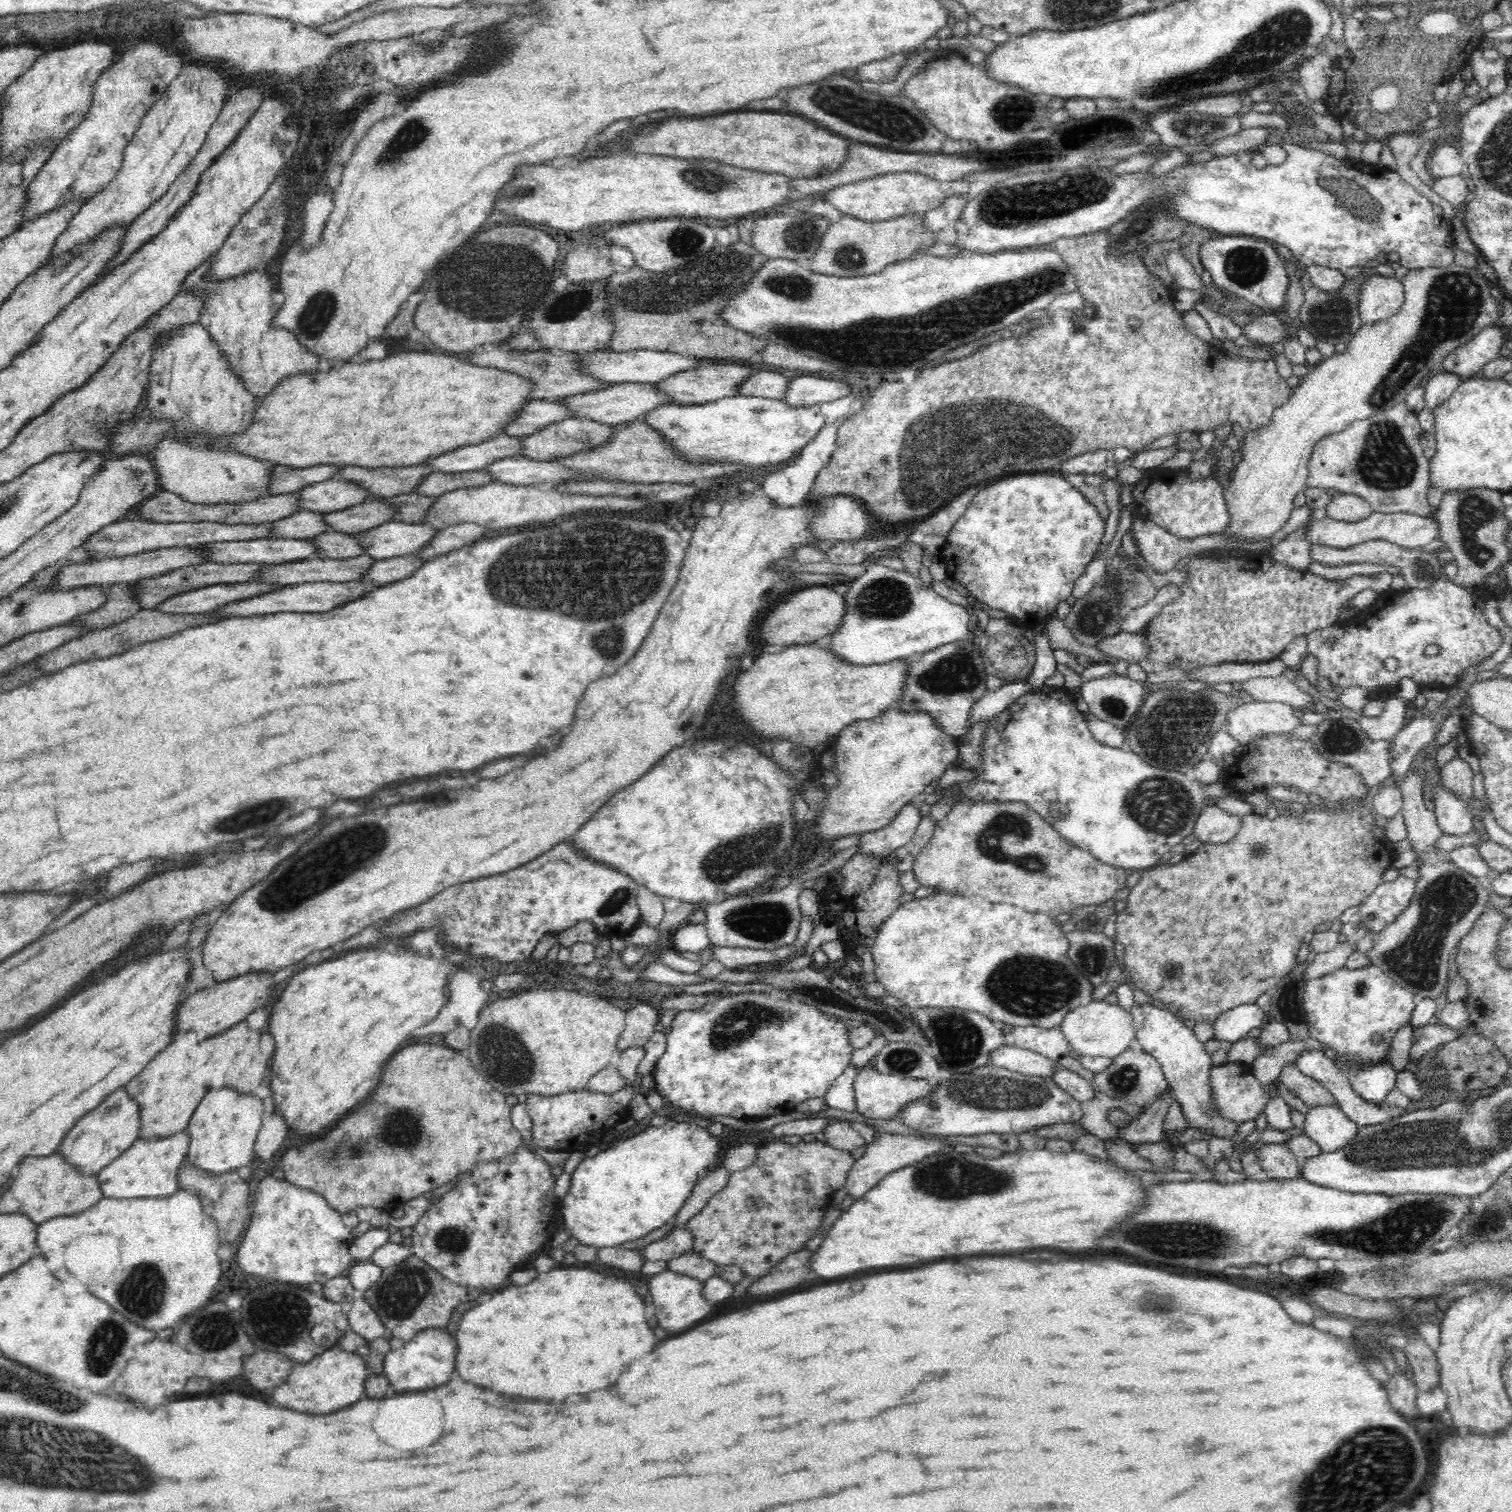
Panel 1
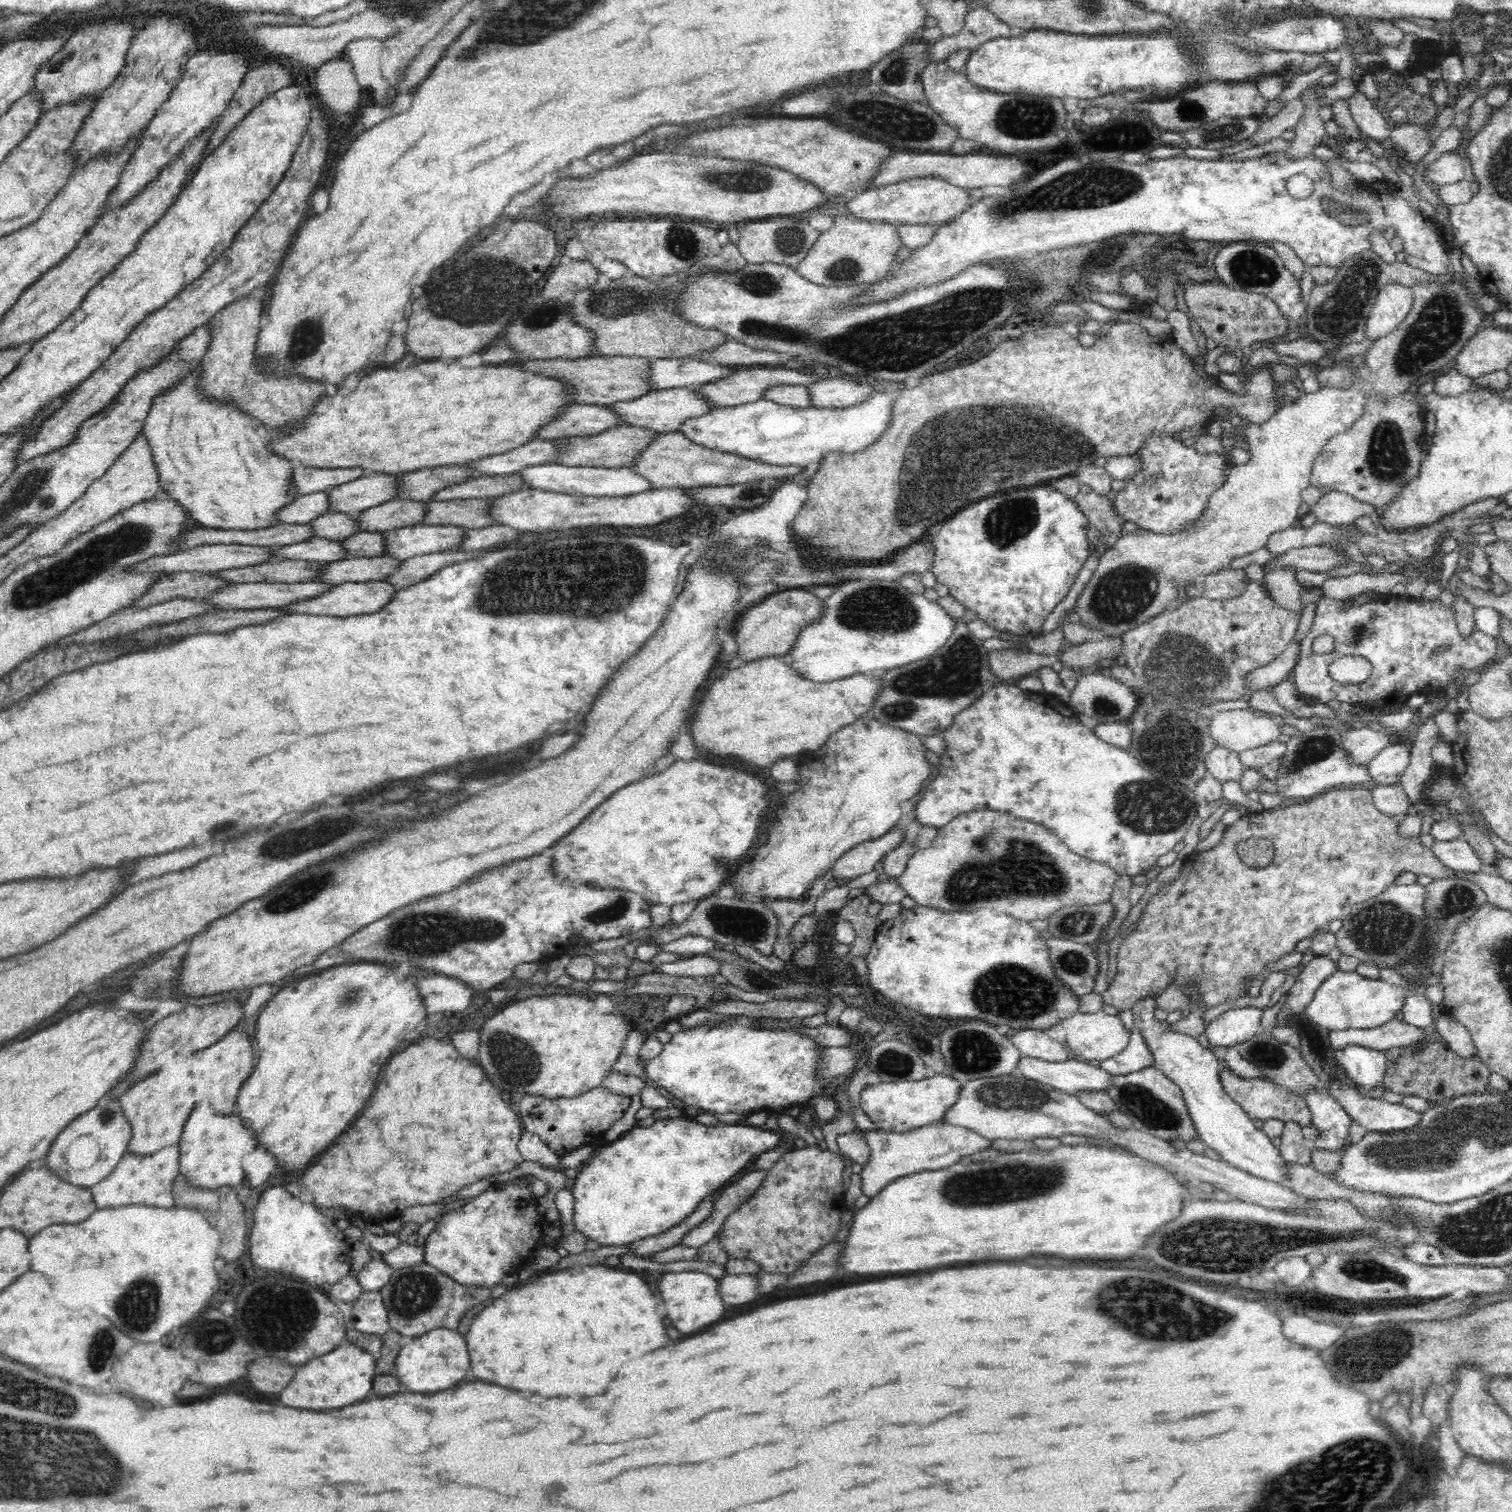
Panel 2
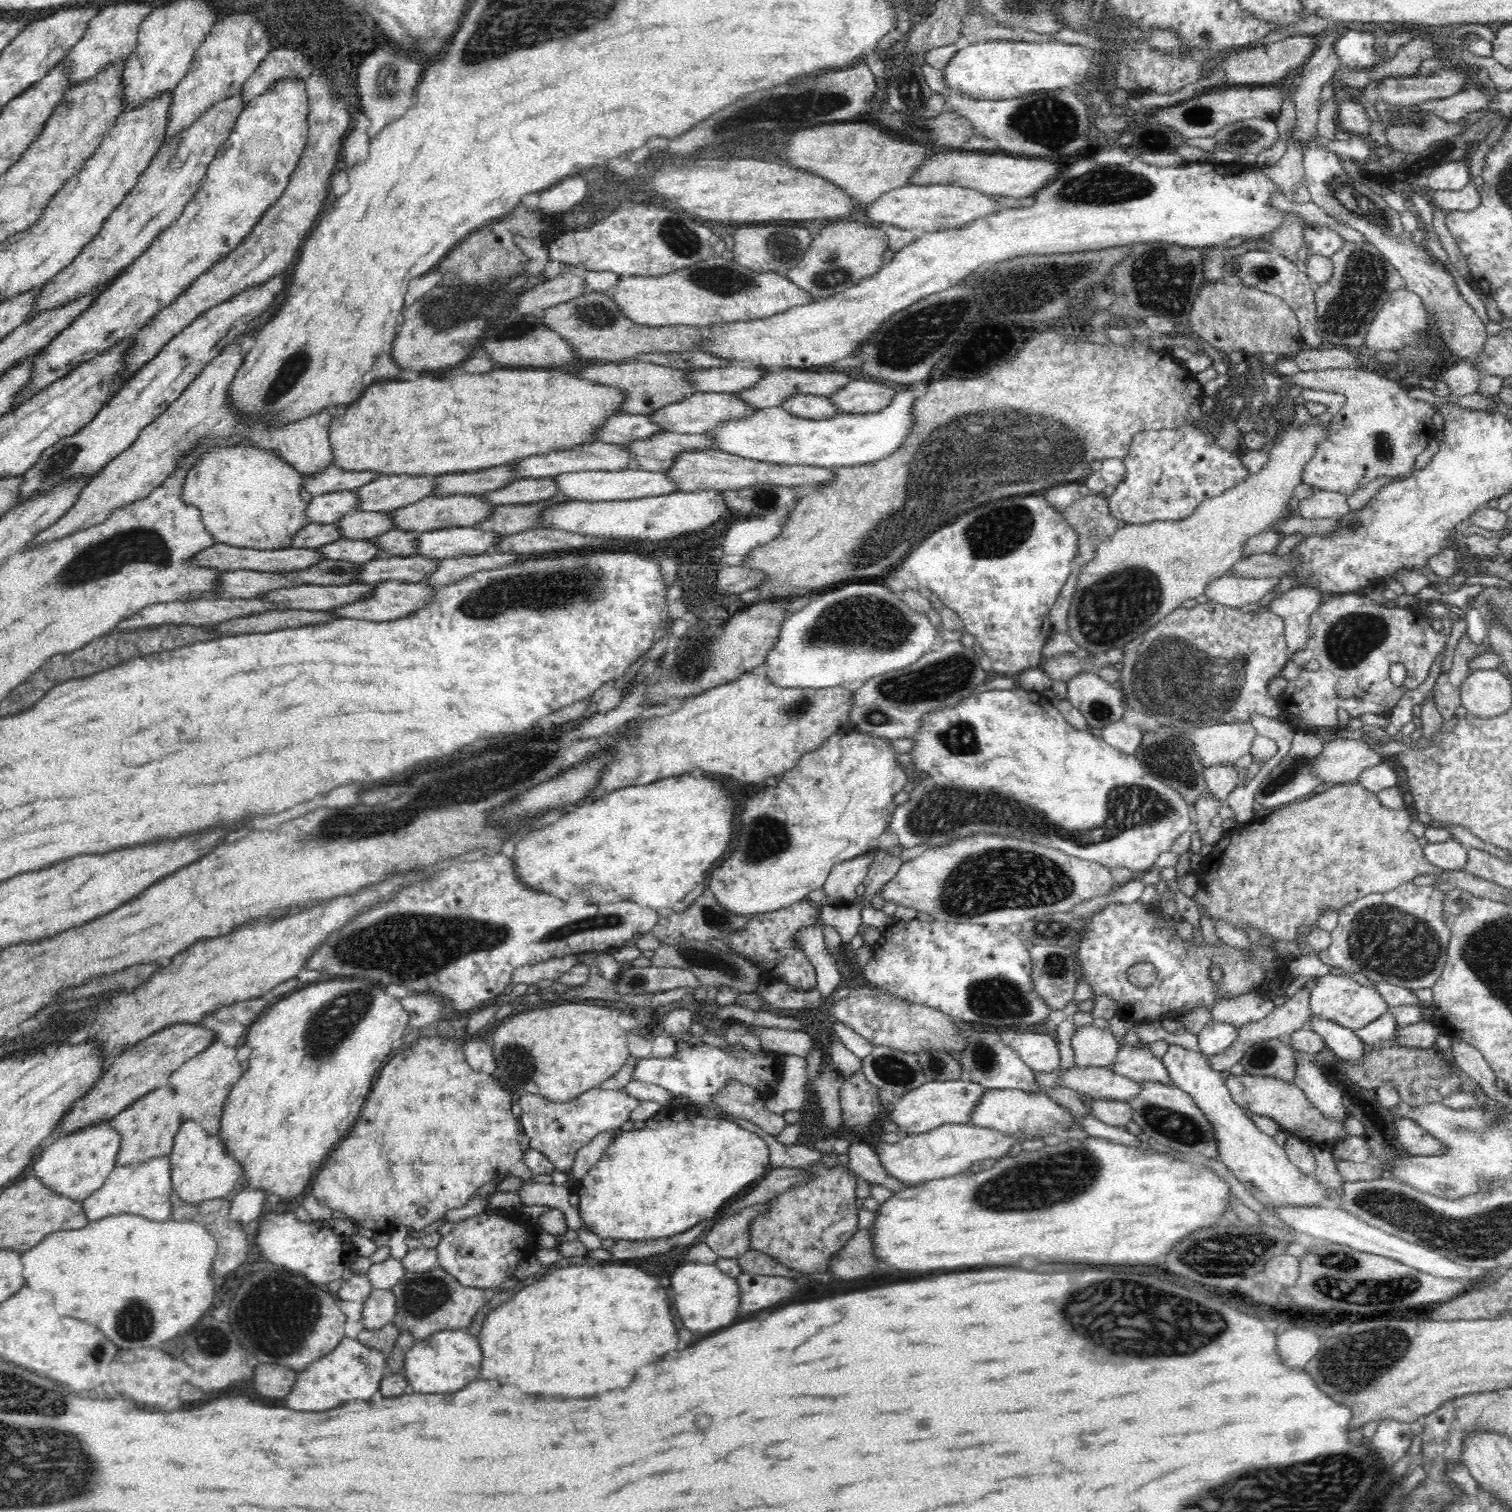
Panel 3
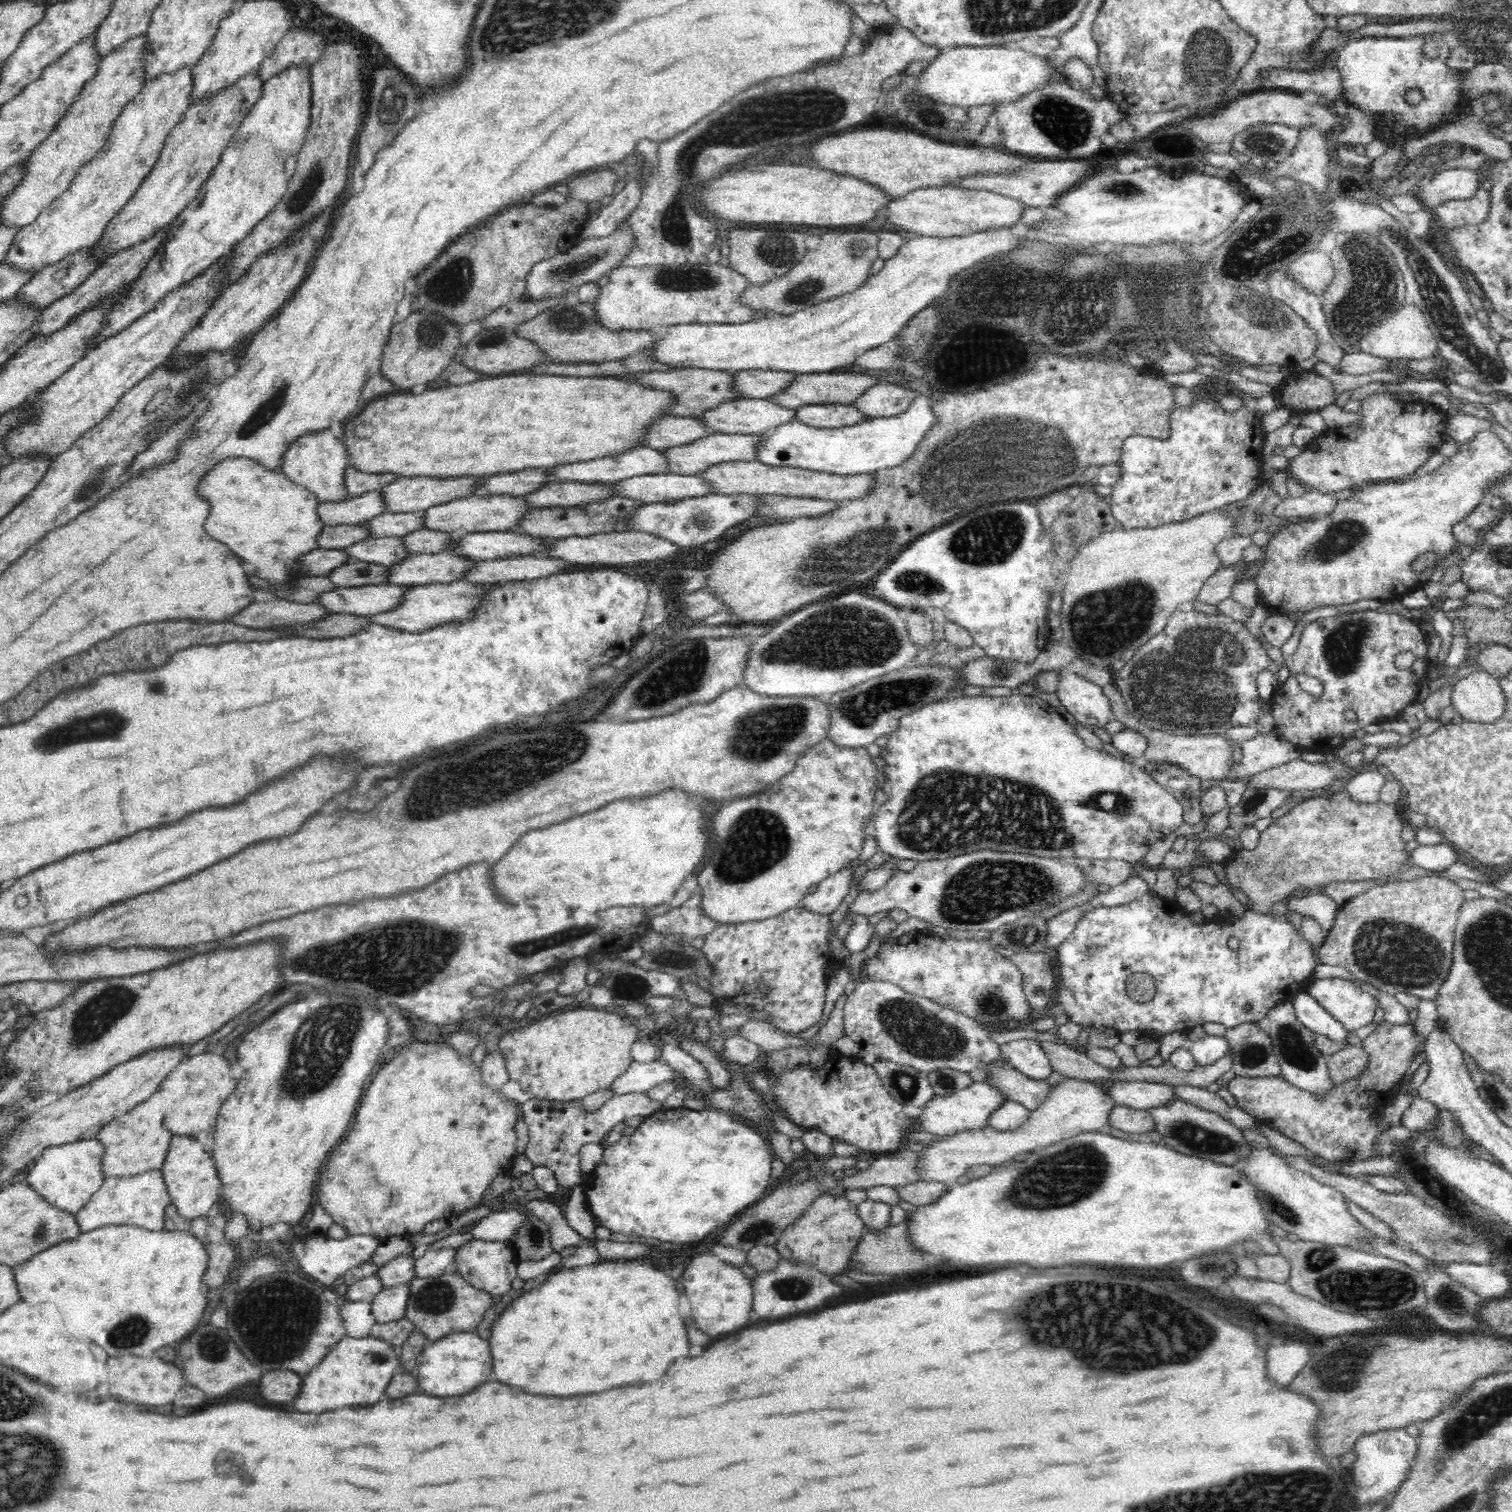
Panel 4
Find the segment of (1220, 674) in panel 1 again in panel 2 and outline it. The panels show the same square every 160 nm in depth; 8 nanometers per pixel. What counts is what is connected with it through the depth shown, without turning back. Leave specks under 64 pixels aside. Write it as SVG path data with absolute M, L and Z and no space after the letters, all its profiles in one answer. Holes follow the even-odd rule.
M1293 640L1288 648L1272 664L1259 666L1244 676L1244 682L1250 692L1262 690L1262 688L1280 684L1288 680L1288 674L1292 672L1299 656L1299 644Z

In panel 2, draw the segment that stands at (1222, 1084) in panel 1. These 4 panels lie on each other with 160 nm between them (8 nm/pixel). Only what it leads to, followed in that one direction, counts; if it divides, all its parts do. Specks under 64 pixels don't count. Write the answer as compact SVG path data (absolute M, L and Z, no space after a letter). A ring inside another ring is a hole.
M1225 1068L1221 1072L1220 1078L1228 1096L1231 1096L1232 1100L1235 1100L1252 1120L1255 1118L1260 1120L1276 1118L1285 1123L1294 1122L1301 1127L1314 1125L1314 1120L1312 1120L1305 1098L1300 1096L1299 1093L1294 1093L1292 1090L1274 1084L1268 1079L1262 1079L1262 1077L1242 1078L1229 1068Z

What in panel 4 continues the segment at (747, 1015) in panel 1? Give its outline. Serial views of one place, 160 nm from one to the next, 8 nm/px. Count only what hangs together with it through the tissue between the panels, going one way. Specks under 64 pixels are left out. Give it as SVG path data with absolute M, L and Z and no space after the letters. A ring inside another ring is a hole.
M655 1060L654 1062L640 1063L632 1061L632 1064L621 1074L613 1083L612 1091L614 1095L647 1091L662 1082L674 1082L677 1087L686 1077L674 1071L670 1065L664 1061Z

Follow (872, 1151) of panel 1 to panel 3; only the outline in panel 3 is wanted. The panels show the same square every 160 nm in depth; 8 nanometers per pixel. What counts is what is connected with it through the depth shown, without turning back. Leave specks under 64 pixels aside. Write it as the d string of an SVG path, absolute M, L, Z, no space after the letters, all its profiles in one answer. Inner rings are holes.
M971 1122L946 1123L920 1134L901 1135L900 1141L893 1144L882 1141L875 1147L875 1153L890 1176L898 1178L906 1185L916 1185L964 1173L976 1160L985 1158L998 1160L1006 1156L1008 1148L1016 1140L1022 1138L1014 1138L1011 1134L991 1128L982 1128Z

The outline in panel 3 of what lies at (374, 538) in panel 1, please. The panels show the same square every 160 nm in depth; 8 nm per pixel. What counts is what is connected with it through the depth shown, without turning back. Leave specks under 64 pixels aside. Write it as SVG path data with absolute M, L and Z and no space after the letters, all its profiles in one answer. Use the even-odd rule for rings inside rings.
M450 527L419 533L416 552L428 558L452 558L464 555L477 555L493 551L493 544L501 537L500 534L480 530L477 527Z

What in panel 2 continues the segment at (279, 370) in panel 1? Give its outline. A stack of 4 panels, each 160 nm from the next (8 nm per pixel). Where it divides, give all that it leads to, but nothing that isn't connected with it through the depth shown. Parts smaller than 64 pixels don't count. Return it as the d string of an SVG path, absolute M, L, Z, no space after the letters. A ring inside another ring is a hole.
M257 290L227 304L209 320L214 334L200 364L200 380L196 388L204 398L232 403L237 410L260 420L273 431L291 434L306 423L306 416L312 410L310 404L314 404L320 394L332 396L336 390L332 384L324 388L324 384L312 384L312 380L280 380L280 375L264 376L264 372L260 372L260 364L256 364L256 340L261 331L262 301L262 293Z

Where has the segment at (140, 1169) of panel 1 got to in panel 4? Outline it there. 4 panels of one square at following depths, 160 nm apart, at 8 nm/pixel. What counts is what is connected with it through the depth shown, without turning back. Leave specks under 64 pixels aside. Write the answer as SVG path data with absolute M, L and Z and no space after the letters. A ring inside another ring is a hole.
M146 1171L129 1177L108 1177L75 1218L81 1233L108 1225L134 1226L156 1231L164 1229L165 1211L170 1203L162 1171Z

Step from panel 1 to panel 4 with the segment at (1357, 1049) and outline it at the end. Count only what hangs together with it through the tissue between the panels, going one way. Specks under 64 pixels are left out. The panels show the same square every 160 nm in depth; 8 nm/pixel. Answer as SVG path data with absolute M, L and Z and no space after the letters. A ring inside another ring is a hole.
M1320 978L1306 992L1350 1032L1374 1022L1379 1007L1374 996L1342 978Z

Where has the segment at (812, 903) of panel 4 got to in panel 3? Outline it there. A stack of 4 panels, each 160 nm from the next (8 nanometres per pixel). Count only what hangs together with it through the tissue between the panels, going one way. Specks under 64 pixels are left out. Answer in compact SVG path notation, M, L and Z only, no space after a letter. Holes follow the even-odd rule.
M878 849L832 867L822 886L830 902L837 905L840 904L841 899L849 902L857 898L856 887L864 883L876 852Z

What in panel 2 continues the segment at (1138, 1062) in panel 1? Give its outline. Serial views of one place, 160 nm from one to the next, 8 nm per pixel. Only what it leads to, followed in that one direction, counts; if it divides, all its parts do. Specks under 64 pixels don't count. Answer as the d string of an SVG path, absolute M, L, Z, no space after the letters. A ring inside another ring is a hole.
M1148 1066L1128 1074L1114 1074L1107 1094L1115 1102L1116 1109L1124 1112L1133 1122L1136 1130L1172 1142L1175 1138L1184 1140L1200 1140L1192 1119L1186 1110L1180 1086L1170 1080L1159 1068Z

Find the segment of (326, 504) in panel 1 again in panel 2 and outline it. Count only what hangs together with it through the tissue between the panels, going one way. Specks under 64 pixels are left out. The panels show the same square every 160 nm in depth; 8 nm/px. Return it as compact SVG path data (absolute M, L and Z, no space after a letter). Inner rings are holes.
M374 473L327 491L327 503L332 513L358 514L395 498L399 478L394 474Z

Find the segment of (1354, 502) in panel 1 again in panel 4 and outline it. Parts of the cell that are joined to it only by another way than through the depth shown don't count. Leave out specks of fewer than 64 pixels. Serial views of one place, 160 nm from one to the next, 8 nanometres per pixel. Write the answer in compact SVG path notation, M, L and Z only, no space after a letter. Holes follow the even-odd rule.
M1311 488L1302 496L1289 496L1282 500L1274 513L1278 517L1289 518L1293 521L1307 520L1332 513L1334 506L1338 504L1338 500L1334 494L1324 493Z

